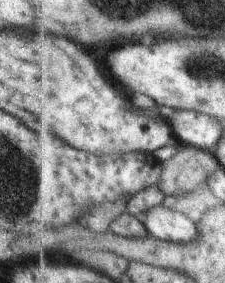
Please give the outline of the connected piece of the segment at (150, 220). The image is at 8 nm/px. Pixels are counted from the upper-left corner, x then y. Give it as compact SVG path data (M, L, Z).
M159 204L143 212L143 224L150 234L161 240L189 244L199 238L195 216L185 216L169 206Z

